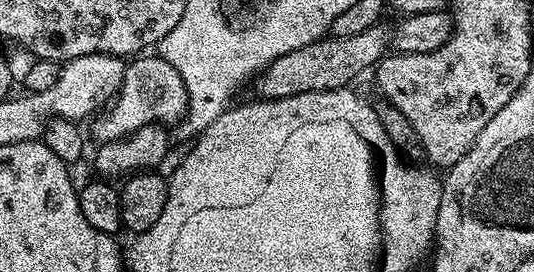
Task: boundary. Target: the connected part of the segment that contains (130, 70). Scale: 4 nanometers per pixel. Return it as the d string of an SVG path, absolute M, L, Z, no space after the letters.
M159 54L151 55L134 57L126 65L121 86L110 105L111 110L104 111L92 119L94 122L89 134L91 138L93 136L96 139L98 145L125 138L131 132L145 126L156 124L171 126L171 123L186 115L189 97L182 77Z

